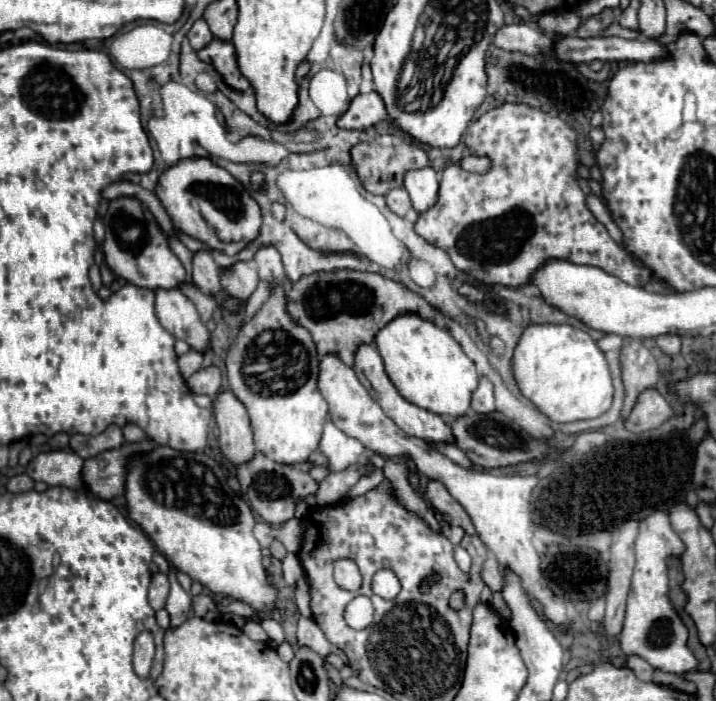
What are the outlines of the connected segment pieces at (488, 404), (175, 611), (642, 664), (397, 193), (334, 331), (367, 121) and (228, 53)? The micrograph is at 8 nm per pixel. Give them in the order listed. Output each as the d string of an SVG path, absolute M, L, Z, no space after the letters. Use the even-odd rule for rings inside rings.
M487 377L479 379L479 387L473 393L471 409L475 413L491 413L495 411L495 397L493 397L493 385Z
M170 571L168 578L170 591L165 609L167 609L169 615L171 615L171 627L177 627L177 625L181 625L181 623L189 617L189 611L191 611L191 605L193 605L193 597L191 597L189 591L185 591L185 589L177 583L175 571Z
M629 655L627 657L627 667L635 671L635 675L641 679L641 681L651 681L653 679L653 667L645 661L645 659L639 659L639 655Z
M405 187L391 189L391 191L387 193L387 197L385 197L385 199L387 199L389 209L391 209L393 213L401 215L401 217L405 217L405 213L411 209L411 199L409 199L409 195L407 195Z
M331 271L301 277L287 291L287 309L299 325L307 327L319 355L335 355L347 365L355 363L359 345L373 343L375 335L395 317L413 313L435 321L437 313L431 303L427 303L419 293L407 289L405 285L385 279L377 273L361 271Z
M371 91L367 95L357 95L349 111L343 113L337 121L341 129L369 129L371 125L385 121L387 119L387 109L383 107L383 99L379 99L377 91Z
M213 39L205 49L201 49L199 59L205 63L211 63L215 67L215 71L223 77L223 81L229 87L235 87L235 91L247 91L251 85L249 81L241 75L239 67L237 67L237 59L235 59L235 49L233 43L229 41L219 41Z

